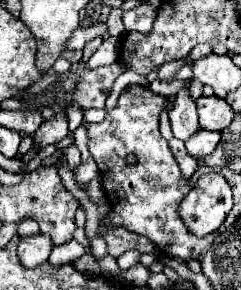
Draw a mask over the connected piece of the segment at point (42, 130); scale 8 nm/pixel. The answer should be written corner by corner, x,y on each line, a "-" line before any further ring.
57,114
57,118
47,120
37,128
37,132
33,134
33,148
39,152
41,148
63,140
67,134
67,118
63,114

